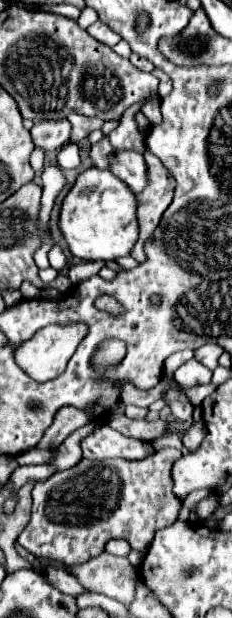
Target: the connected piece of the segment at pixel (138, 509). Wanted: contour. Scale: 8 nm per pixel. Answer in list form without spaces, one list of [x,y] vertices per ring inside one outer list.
[[[161,449],[139,461],[81,459],[75,467],[53,473],[49,479],[35,483],[31,521],[19,535],[17,539],[19,545],[37,557],[59,561],[65,567],[79,565],[101,555],[105,549],[105,543],[111,539],[125,539],[129,541],[133,549],[145,553],[157,529],[173,525],[183,507],[183,501],[173,493],[173,479],[171,479],[173,461],[177,461],[179,457],[181,457],[181,451],[177,449]]]

